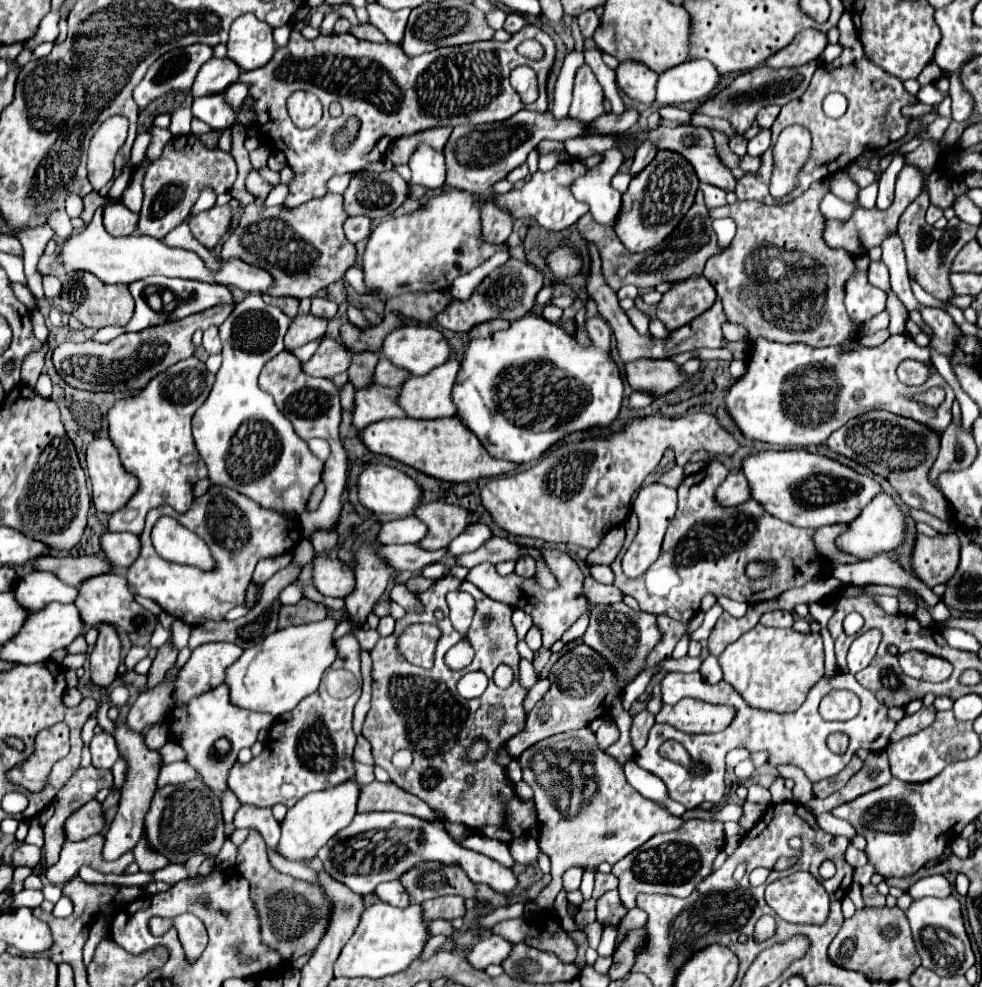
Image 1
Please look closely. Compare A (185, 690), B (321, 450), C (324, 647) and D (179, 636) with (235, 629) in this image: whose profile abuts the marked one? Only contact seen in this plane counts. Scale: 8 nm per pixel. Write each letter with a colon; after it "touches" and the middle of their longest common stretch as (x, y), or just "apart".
A: touches (220, 641)
B: apart
C: touches (261, 640)
D: touches (190, 635)

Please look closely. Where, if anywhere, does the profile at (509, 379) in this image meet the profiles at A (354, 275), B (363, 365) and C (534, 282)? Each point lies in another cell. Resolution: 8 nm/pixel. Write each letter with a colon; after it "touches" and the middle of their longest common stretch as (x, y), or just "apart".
A: apart
B: apart
C: touches (522, 316)

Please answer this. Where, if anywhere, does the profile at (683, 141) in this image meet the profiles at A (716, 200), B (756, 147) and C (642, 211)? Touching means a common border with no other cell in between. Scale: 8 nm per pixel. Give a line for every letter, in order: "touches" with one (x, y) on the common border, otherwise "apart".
A: touches (714, 186)
B: apart
C: touches (686, 160)

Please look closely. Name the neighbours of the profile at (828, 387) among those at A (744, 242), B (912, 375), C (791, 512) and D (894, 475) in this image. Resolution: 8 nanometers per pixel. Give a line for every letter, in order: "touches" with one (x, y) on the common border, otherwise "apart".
A: touches (799, 342)
B: touches (908, 384)
C: touches (792, 447)
D: touches (890, 412)

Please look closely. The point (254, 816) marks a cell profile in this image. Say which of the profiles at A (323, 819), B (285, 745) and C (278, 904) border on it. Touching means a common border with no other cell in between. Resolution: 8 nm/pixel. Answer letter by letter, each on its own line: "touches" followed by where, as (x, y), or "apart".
A: touches (279, 838)
B: touches (255, 806)
C: touches (261, 835)

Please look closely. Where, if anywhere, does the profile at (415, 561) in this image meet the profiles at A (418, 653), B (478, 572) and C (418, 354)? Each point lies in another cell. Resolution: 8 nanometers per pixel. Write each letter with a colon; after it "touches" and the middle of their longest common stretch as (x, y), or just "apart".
A: apart
B: apart
C: apart

